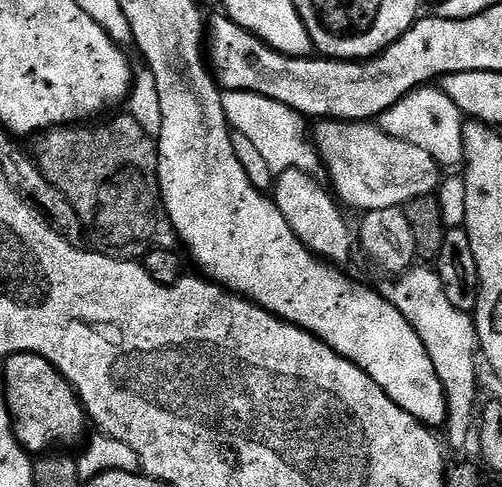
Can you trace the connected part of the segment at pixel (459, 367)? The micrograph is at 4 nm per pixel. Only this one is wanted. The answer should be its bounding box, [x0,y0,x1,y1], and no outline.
[378,266,478,449]

